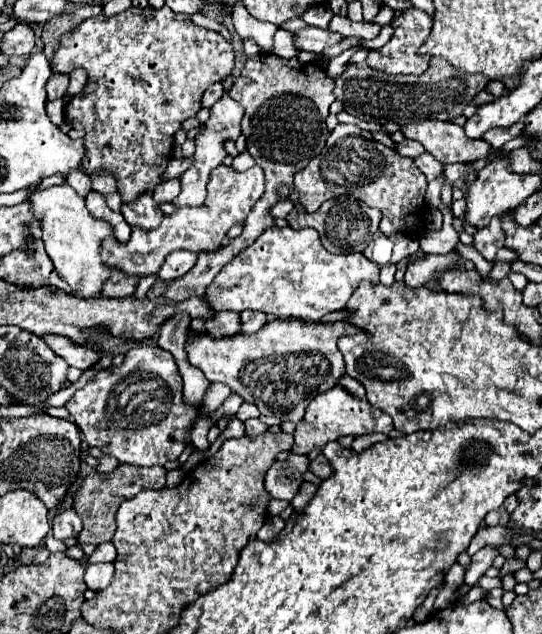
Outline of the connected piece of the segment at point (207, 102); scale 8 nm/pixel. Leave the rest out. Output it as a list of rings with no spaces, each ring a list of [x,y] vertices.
[[[221,82],[219,84],[211,84],[211,88],[207,88],[207,92],[203,94],[203,106],[211,108],[223,94],[225,94],[225,90],[223,90]]]

